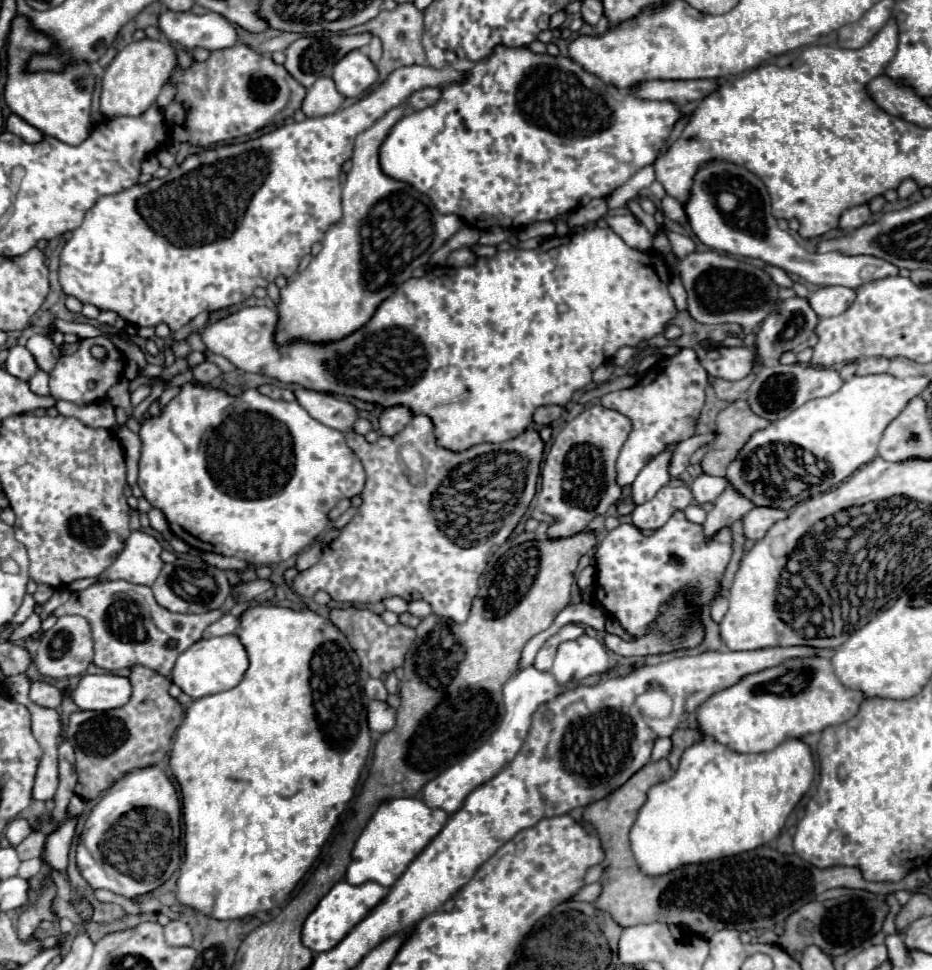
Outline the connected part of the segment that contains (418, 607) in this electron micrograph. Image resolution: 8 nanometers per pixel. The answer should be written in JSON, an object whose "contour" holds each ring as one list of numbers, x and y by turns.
{"contour":[[421,599,419,601,411,601,409,603,409,613,413,613,419,619,423,619,423,617,427,617,431,613,431,605,427,601,421,601]]}

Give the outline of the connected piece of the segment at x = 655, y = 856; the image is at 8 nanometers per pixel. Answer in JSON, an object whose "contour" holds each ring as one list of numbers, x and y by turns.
{"contour":[[703,731,701,737,701,741,683,751,679,769,673,777,649,789,647,801,639,809,637,821,631,829,629,837,635,861,647,875,663,875,685,863,713,861,769,843,781,833,789,813,815,779,811,747,803,739,789,739,765,753,737,753,715,743,715,739]]}

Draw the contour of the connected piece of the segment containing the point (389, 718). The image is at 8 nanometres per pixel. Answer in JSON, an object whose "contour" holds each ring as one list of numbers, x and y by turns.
{"contour":[[371,701,367,713,369,729,375,733,387,733,395,725,395,709,391,709,385,701]]}

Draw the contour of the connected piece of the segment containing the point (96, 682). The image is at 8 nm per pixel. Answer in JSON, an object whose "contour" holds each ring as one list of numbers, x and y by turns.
{"contour":[[83,675,73,701,83,711,109,711,123,707,131,697,131,683,119,675]]}

